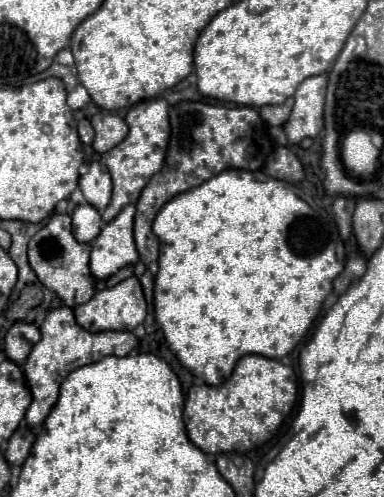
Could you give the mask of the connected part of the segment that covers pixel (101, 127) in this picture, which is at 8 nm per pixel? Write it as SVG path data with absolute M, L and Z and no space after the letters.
M99 111L97 115L93 115L91 125L95 129L93 149L99 153L109 151L117 143L121 143L121 139L125 139L125 135L129 133L125 119L121 119L115 113L109 113L109 111Z

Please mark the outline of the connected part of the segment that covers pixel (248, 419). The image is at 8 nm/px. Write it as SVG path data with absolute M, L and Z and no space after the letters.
M245 355L239 359L231 379L221 387L195 385L185 401L185 427L191 443L207 455L227 451L245 453L265 445L277 433L285 415L297 399L295 371L275 359L261 355Z

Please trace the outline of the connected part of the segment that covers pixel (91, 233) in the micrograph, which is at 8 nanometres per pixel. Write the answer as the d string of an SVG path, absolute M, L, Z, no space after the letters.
M83 203L83 205L77 205L77 209L73 211L73 233L75 233L75 239L81 241L81 243L91 243L99 231L101 231L101 215L99 211L89 205L89 203Z

